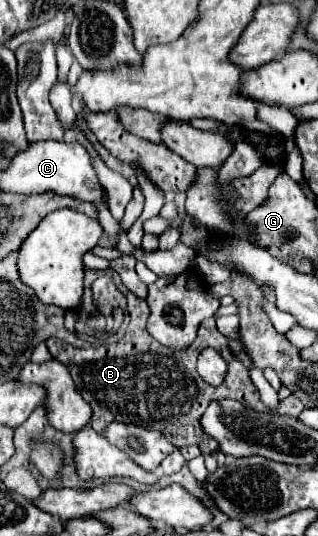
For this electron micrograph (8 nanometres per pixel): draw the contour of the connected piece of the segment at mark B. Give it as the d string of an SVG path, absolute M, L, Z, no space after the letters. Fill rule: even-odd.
M116 275L116 283L118 287L124 291L126 299L128 299L128 305L130 305L130 325L126 329L126 335L116 341L116 343L110 343L110 345L102 345L98 349L82 349L82 347L72 347L68 343L64 343L62 339L56 339L56 337L50 337L46 341L46 347L50 351L50 355L60 361L62 365L66 365L72 373L72 379L76 383L76 387L80 389L82 397L90 403L92 407L92 419L90 419L90 427L96 431L96 433L102 433L104 427L112 421L124 421L124 423L136 423L136 425L142 425L146 429L154 429L154 431L160 431L164 433L164 437L168 437L176 447L186 447L186 445L192 445L196 443L200 447L200 451L206 455L206 453L216 453L218 451L218 445L212 437L208 437L202 429L200 429L200 415L204 413L204 409L220 399L220 397L232 397L236 401L240 401L242 405L246 407L254 407L254 409L262 409L264 403L260 401L260 393L258 389L254 387L254 383L250 381L248 377L248 371L244 365L240 365L240 361L234 357L234 353L228 349L228 339L216 329L216 323L214 323L214 317L210 319L204 319L200 323L200 329L198 329L198 337L196 341L188 347L188 351L184 353L176 353L164 345L160 345L154 337L150 337L150 333L146 331L146 319L148 319L148 305L144 299L138 299L134 293L130 293L118 279ZM198 347L216 347L224 359L228 361L230 369L228 369L228 375L224 379L222 385L218 387L212 387L208 385L196 371L196 357L198 357Z

